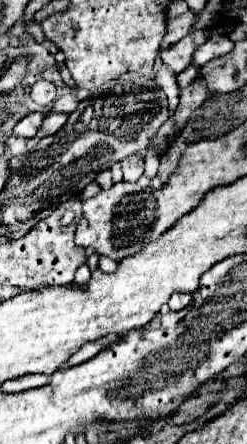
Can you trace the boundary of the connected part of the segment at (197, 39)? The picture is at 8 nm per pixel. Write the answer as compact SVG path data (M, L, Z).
M195 30L189 36L181 38L177 44L173 44L167 50L161 50L161 60L175 72L179 74L183 68L187 68L191 64L191 54L193 48L197 48L199 44L203 44L207 40L203 30Z

